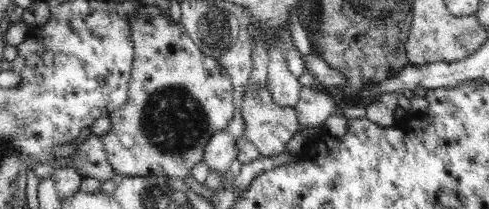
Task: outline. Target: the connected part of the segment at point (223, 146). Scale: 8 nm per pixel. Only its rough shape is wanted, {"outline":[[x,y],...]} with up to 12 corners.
{"outline":[[215,133],[204,159],[210,171],[226,173],[237,159],[235,137]]}

